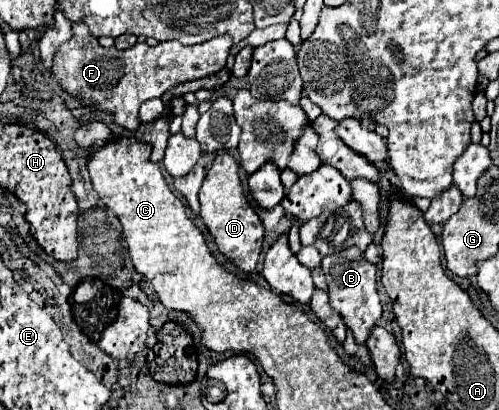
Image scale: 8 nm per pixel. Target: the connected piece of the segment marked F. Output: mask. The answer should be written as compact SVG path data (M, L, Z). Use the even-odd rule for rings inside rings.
M80 22L72 24L72 32L74 36L62 44L54 56L54 80L64 92L78 98L82 106L110 114L114 122L128 132L136 132L140 126L138 110L142 102L150 98L162 98L162 94L172 86L220 72L226 66L230 48L234 44L232 38L224 34L196 46L160 42L158 46L136 44L134 48L116 50L114 46L102 48L98 40L88 32L88 28Z

